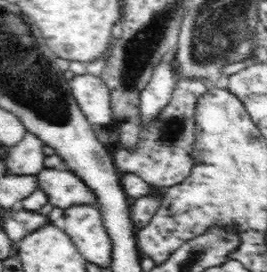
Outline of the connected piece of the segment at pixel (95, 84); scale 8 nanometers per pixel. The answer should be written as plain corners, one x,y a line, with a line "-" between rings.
86,73
75,75
69,81
72,95
87,117
90,124
105,127
113,118
111,111
110,88
101,76

